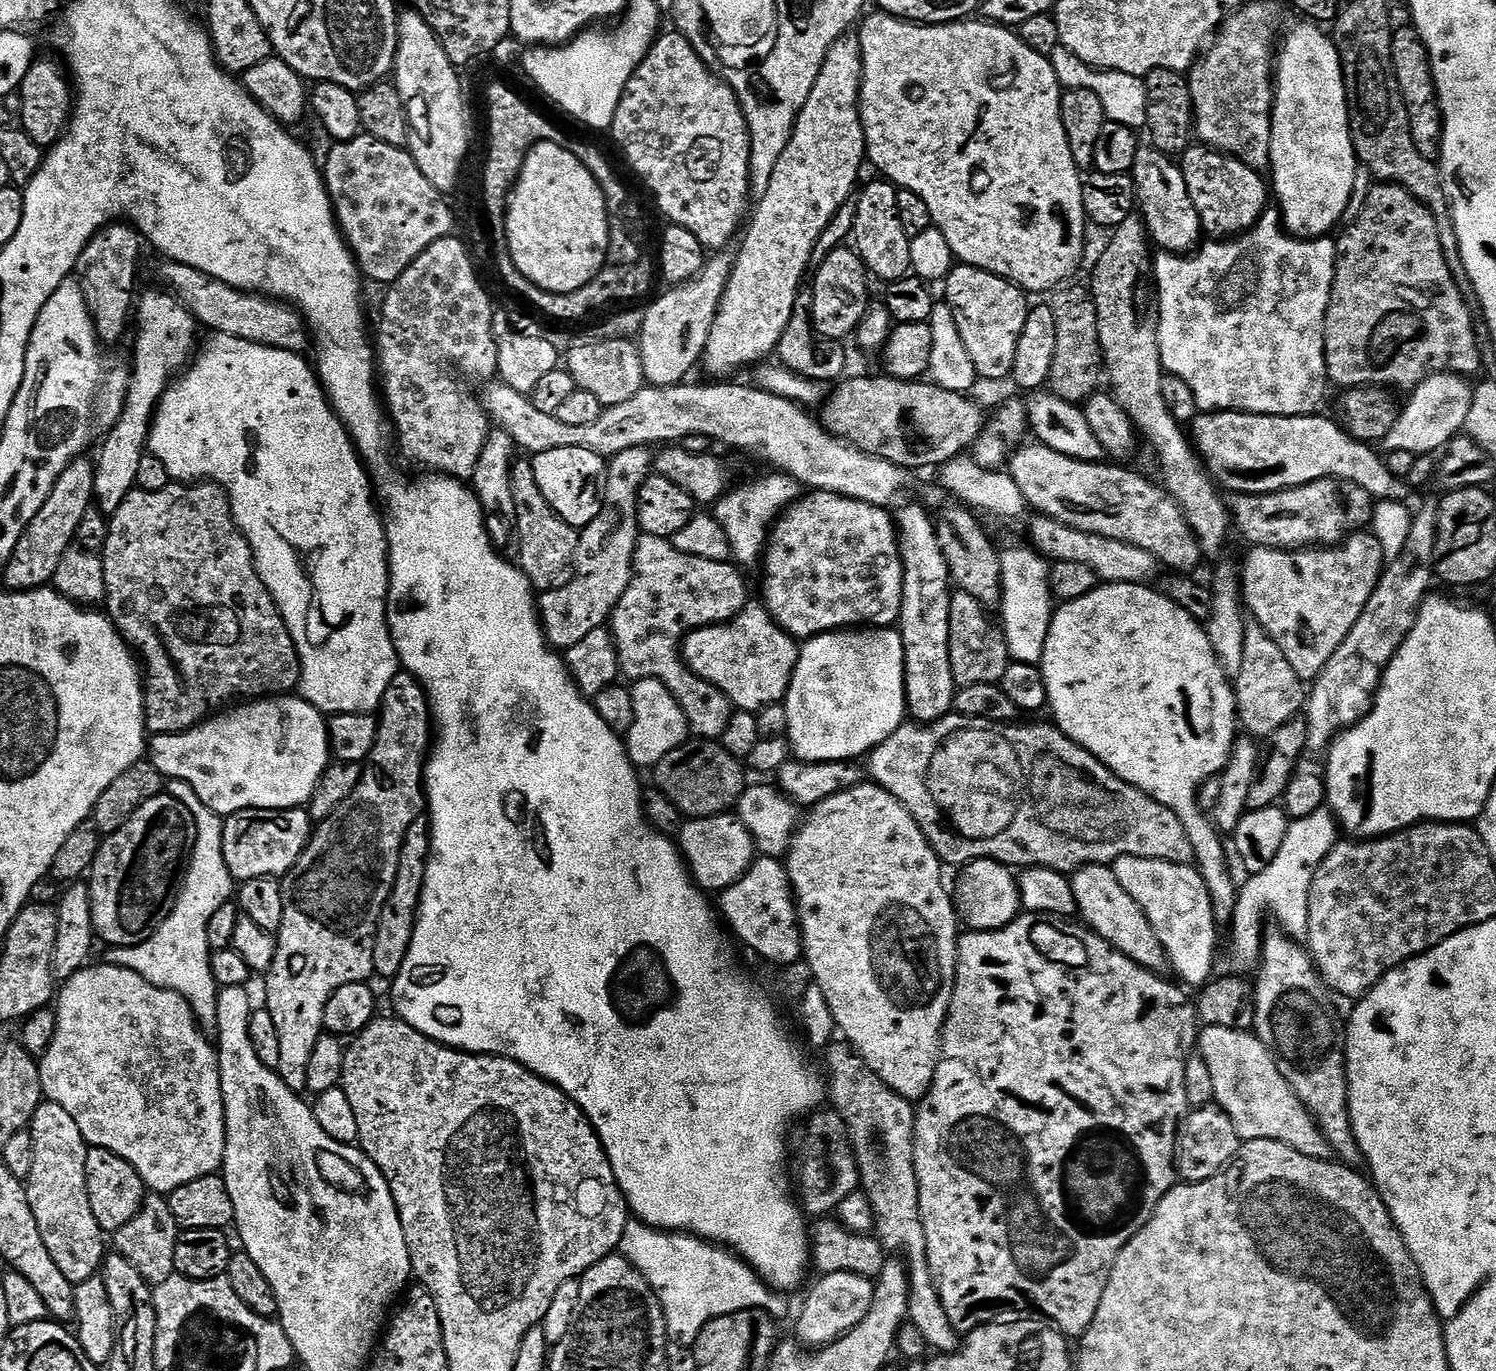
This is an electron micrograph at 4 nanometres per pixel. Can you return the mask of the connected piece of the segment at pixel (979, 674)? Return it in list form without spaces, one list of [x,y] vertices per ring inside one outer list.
[[[959,590],[953,591],[950,602],[950,670],[954,670],[954,681],[960,688],[975,684],[1000,684],[1010,663],[1008,641],[997,621],[991,620],[989,609],[983,608],[978,598],[970,598],[970,594]]]

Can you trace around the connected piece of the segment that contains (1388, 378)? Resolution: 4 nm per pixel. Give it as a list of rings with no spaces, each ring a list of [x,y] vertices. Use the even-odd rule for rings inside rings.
[[[1376,182],[1371,185],[1366,194],[1365,205],[1356,220],[1347,225],[1349,227],[1336,240],[1336,273],[1332,283],[1330,302],[1324,319],[1324,357],[1328,367],[1328,378],[1340,390],[1349,388],[1363,388],[1375,386],[1385,390],[1405,388],[1411,390],[1420,385],[1426,377],[1433,376],[1435,372],[1455,372],[1458,376],[1472,378],[1480,368],[1480,344],[1476,341],[1476,328],[1472,325],[1472,312],[1456,285],[1456,276],[1448,265],[1448,256],[1444,253],[1444,244],[1440,241],[1442,229],[1432,216],[1431,210],[1422,202],[1418,202],[1404,188],[1396,184]]]

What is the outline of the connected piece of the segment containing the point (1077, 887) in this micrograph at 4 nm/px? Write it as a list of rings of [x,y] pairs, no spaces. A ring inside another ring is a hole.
[[[1087,864],[1085,868],[1078,868],[1071,873],[1070,879],[1079,919],[1091,931],[1126,954],[1126,958],[1138,962],[1138,966],[1157,974],[1169,971],[1168,955],[1162,942],[1158,942],[1158,934],[1154,934],[1154,926],[1150,926],[1142,906],[1138,906],[1138,902],[1134,902],[1134,898],[1130,898],[1126,890],[1122,890],[1122,885],[1118,883],[1118,878],[1109,865]]]

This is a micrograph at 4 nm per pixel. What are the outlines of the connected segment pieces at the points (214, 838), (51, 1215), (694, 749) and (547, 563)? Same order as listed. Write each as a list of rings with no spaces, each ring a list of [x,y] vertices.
[[[168,780],[166,792],[174,798],[174,802],[180,803],[188,811],[196,823],[196,841],[192,861],[188,863],[188,877],[182,881],[180,897],[170,918],[162,922],[154,938],[133,948],[109,947],[102,960],[106,964],[134,970],[134,974],[146,978],[146,982],[178,994],[192,1007],[197,1021],[212,1022],[218,1014],[218,989],[212,973],[212,952],[208,946],[206,928],[210,926],[210,918],[214,918],[214,913],[234,896],[234,881],[222,854],[224,820],[212,812],[210,806],[206,806],[206,802],[202,802],[202,798],[198,798],[198,794],[194,794],[186,782]]]
[[[43,1102],[33,1115],[30,1125],[34,1142],[34,1166],[26,1181],[30,1210],[38,1221],[38,1234],[54,1258],[59,1275],[64,1275],[72,1286],[86,1282],[101,1271],[106,1249],[106,1234],[90,1210],[90,1194],[86,1190],[86,1154],[89,1145],[78,1130],[78,1122],[62,1110],[62,1106]]]
[[[697,739],[670,750],[670,754],[662,758],[662,762],[654,769],[655,787],[664,792],[674,806],[678,806],[685,818],[722,816],[731,813],[739,805],[746,787],[744,772],[745,765],[734,758],[734,754],[727,752],[723,743]]]
[[[517,459],[512,466],[512,489],[516,503],[515,535],[518,537],[518,548],[520,544],[518,566],[537,593],[558,590],[572,581],[580,533],[577,529],[571,528],[553,510],[546,498],[542,498],[542,489],[538,487],[538,481],[534,478],[531,459],[524,459]]]

